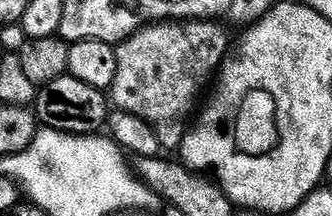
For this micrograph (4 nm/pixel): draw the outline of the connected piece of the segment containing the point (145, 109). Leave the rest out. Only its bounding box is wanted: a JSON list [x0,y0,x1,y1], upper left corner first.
[107,20,230,151]

